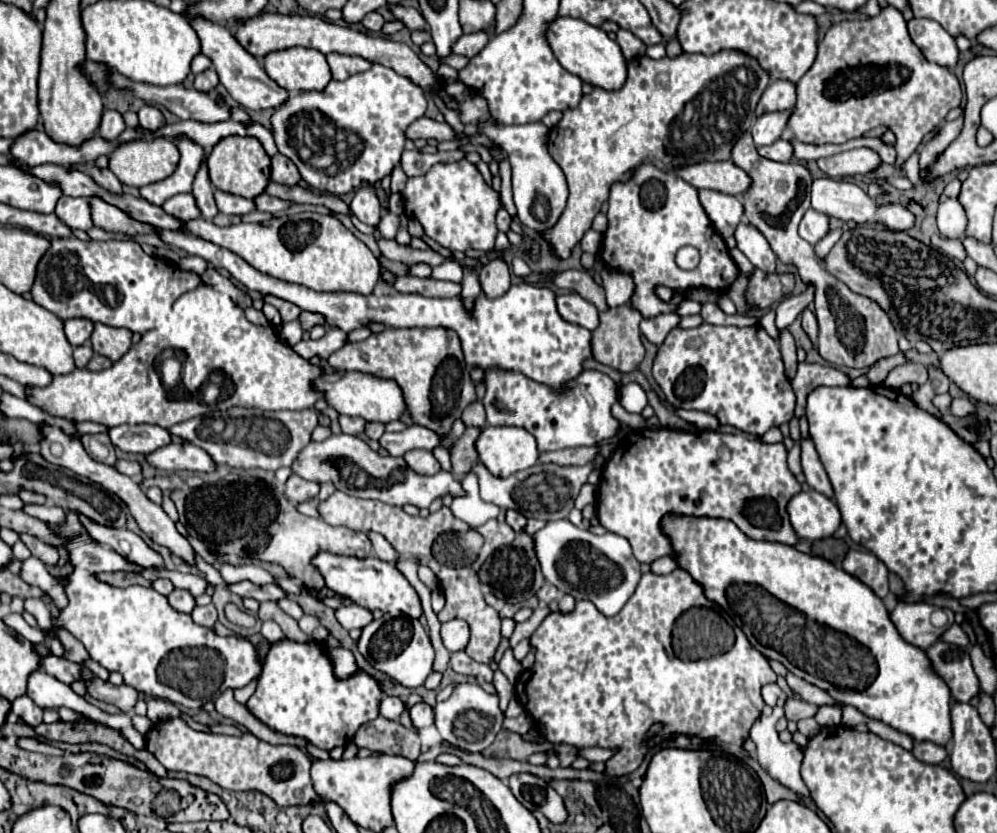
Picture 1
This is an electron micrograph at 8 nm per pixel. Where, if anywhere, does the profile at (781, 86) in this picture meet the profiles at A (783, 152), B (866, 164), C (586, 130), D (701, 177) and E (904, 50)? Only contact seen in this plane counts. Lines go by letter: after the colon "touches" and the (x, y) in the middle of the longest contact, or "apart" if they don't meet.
A: apart
B: apart
C: touches (758, 100)
D: apart
E: touches (795, 97)

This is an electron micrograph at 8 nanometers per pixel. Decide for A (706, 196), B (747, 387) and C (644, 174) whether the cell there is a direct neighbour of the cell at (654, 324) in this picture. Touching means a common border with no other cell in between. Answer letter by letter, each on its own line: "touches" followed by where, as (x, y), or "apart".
A: apart
B: touches (667, 335)
C: touches (659, 314)

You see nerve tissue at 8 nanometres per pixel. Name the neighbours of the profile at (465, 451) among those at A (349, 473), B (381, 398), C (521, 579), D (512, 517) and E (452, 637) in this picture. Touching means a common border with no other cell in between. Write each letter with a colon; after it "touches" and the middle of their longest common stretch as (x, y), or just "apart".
A: touches (455, 475)
B: apart
C: apart
D: apart
E: apart

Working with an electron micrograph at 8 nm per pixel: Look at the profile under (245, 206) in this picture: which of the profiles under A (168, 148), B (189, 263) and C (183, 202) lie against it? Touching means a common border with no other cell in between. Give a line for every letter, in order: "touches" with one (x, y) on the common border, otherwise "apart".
A: apart
B: apart
C: apart

